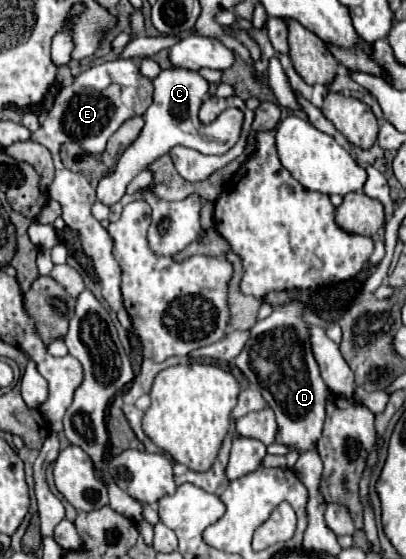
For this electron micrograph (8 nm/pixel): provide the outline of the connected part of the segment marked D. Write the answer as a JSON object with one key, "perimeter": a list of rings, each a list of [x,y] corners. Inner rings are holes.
{"perimeter":[[[290,300],[288,304],[282,304],[282,306],[274,308],[274,312],[268,318],[258,320],[254,324],[254,328],[250,330],[250,338],[248,338],[244,350],[236,358],[236,366],[248,378],[250,388],[258,390],[264,396],[264,400],[268,402],[268,406],[274,410],[274,414],[276,414],[276,422],[278,422],[276,442],[294,446],[300,452],[316,448],[316,442],[318,442],[318,438],[322,434],[324,416],[326,416],[326,400],[330,396],[328,386],[320,378],[318,362],[314,360],[314,354],[312,354],[312,348],[310,348],[310,332],[308,332],[310,326],[304,320],[304,312],[306,312],[306,306],[302,302],[298,302],[298,300]]]}

